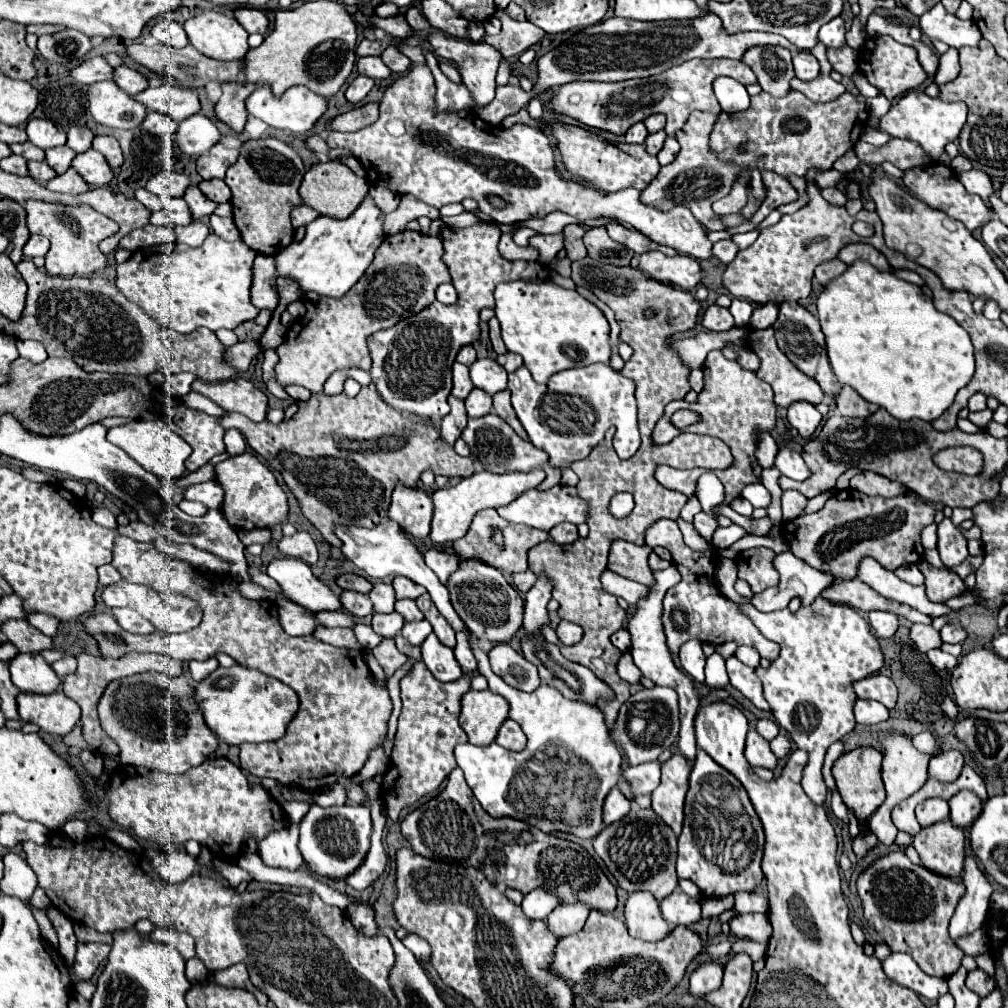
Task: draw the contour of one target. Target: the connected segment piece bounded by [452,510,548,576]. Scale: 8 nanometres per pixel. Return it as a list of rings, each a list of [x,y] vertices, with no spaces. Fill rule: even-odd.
[[[480,510],[474,516],[466,536],[456,540],[452,550],[454,550],[454,554],[458,556],[460,562],[464,562],[464,560],[478,560],[482,564],[488,564],[488,566],[504,572],[506,576],[512,576],[516,572],[526,572],[528,570],[528,564],[526,564],[528,550],[532,546],[544,542],[546,538],[548,538],[548,532],[542,532],[542,530],[536,530],[536,528],[530,528],[530,526],[522,526],[522,524],[510,524],[504,518],[500,518],[496,510]],[[492,526],[498,526],[502,530],[502,534],[504,534],[504,548],[500,548],[500,546],[490,542],[490,534],[492,534],[490,528]]]

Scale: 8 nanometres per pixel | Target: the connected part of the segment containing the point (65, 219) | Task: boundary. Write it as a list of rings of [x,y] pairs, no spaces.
[[[28,200],[24,208],[28,214],[28,230],[32,234],[46,236],[52,244],[44,264],[48,274],[88,276],[106,268],[106,256],[98,250],[98,242],[118,232],[118,224],[114,224],[110,218],[94,212],[92,208],[70,208],[64,204],[48,204],[38,200]]]

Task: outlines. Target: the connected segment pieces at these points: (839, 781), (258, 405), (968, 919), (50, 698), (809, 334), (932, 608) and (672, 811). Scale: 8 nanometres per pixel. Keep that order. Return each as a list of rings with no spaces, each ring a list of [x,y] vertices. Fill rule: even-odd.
[[[856,748],[856,750],[844,752],[832,768],[836,786],[838,786],[838,792],[844,800],[844,804],[856,812],[856,818],[860,822],[866,822],[868,816],[872,816],[878,810],[878,806],[882,804],[882,800],[886,798],[880,768],[882,768],[882,752],[876,748]]]
[[[234,376],[226,382],[216,382],[216,384],[206,384],[196,380],[192,384],[192,390],[216,402],[222,410],[240,412],[248,416],[252,422],[262,422],[266,418],[268,398],[246,378]]]
[[[968,856],[964,862],[966,894],[960,898],[956,912],[950,920],[950,938],[958,940],[960,936],[976,932],[988,916],[988,898],[992,894],[992,886],[978,868],[974,856]]]
[[[62,692],[54,694],[18,694],[18,712],[22,722],[32,722],[48,734],[66,736],[80,718],[80,708]]]
[[[782,302],[780,304],[780,316],[774,322],[774,330],[776,330],[776,340],[778,340],[778,348],[786,354],[786,358],[800,370],[804,372],[808,378],[814,378],[820,388],[824,390],[826,396],[836,398],[842,390],[842,386],[836,382],[836,376],[830,368],[828,362],[828,354],[826,354],[826,340],[820,328],[820,322],[816,316],[812,316],[804,306],[800,306],[798,302]]]
[[[870,556],[860,560],[856,578],[862,580],[864,584],[868,584],[870,588],[874,588],[878,594],[882,594],[890,600],[896,600],[900,604],[908,604],[908,606],[916,608],[918,612],[928,614],[932,618],[952,614],[952,610],[946,604],[934,604],[934,602],[926,600],[924,586],[912,586],[912,584],[900,580],[892,570],[884,568],[880,562],[876,562]]]
[[[674,754],[670,760],[662,762],[662,780],[652,792],[652,810],[674,830],[676,836],[680,836],[684,824],[684,796],[690,764],[692,762],[682,754]]]

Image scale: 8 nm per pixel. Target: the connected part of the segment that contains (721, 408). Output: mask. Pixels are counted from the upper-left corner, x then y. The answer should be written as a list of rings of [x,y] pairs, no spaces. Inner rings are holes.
[[[714,350],[708,354],[706,362],[704,362],[704,388],[698,394],[696,402],[686,402],[686,400],[678,400],[678,402],[670,402],[664,410],[664,416],[658,420],[656,428],[654,428],[654,442],[656,444],[668,444],[674,440],[674,436],[682,434],[684,430],[676,428],[672,424],[672,414],[680,408],[690,408],[694,412],[700,412],[702,422],[690,426],[690,432],[698,432],[698,434],[710,434],[710,436],[718,436],[722,442],[726,442],[734,454],[734,464],[726,470],[716,470],[718,480],[724,484],[724,504],[732,504],[734,500],[742,498],[742,490],[748,484],[760,482],[760,474],[762,474],[762,466],[756,460],[756,448],[758,448],[758,438],[764,432],[772,432],[776,426],[776,404],[774,404],[774,396],[772,396],[772,388],[770,384],[756,380],[754,372],[746,372],[738,366],[738,362],[734,360],[726,360],[720,350]]]

